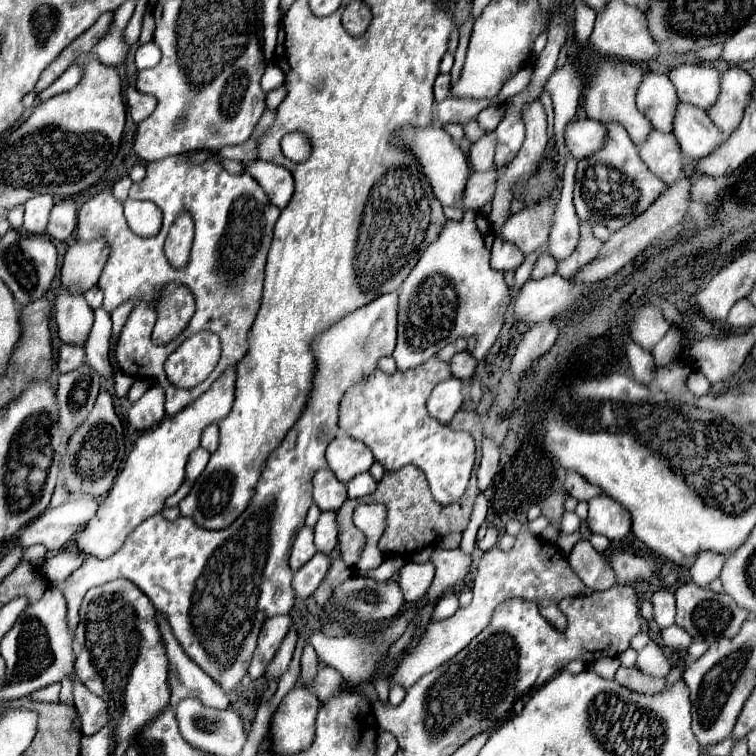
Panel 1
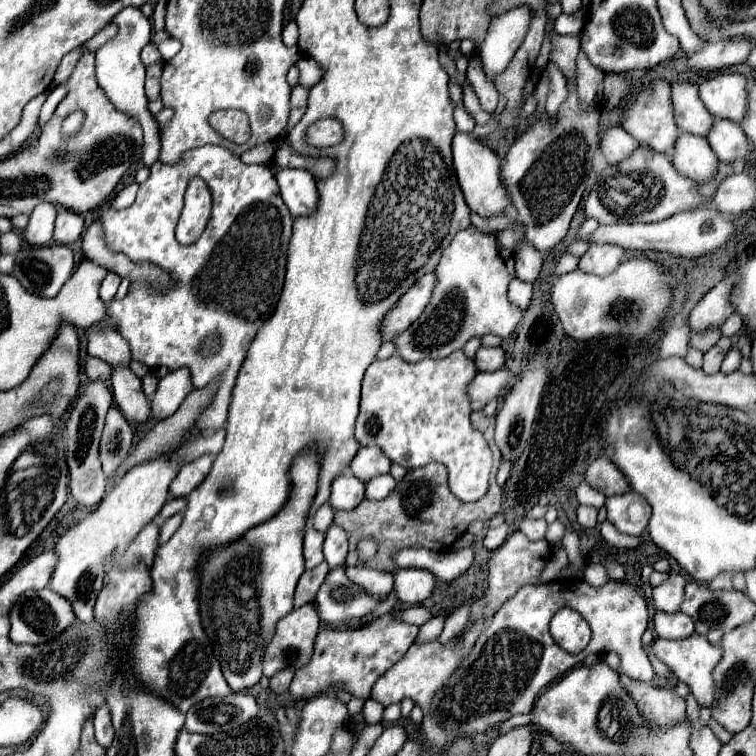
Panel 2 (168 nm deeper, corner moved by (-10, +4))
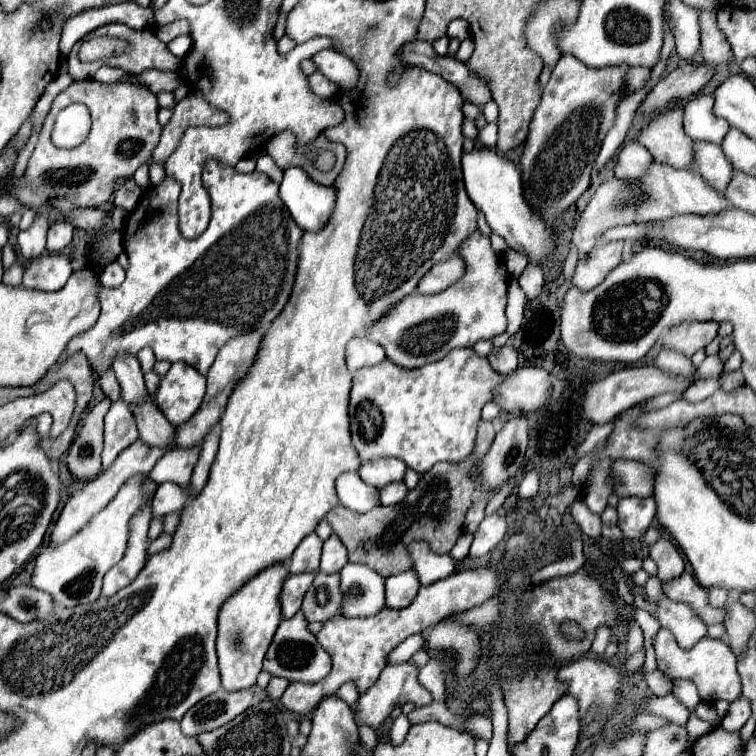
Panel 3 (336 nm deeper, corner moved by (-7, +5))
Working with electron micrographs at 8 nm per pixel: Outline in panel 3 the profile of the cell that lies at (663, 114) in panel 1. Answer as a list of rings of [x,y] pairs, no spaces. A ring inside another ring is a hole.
[[[699,94],[685,106],[685,134],[695,142],[721,144],[729,130],[729,122],[713,114],[713,102],[711,94]]]

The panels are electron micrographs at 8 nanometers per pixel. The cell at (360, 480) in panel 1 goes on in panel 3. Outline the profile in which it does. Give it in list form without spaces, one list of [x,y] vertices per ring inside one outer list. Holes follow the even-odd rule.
[[[391,482],[385,488],[381,488],[381,504],[383,506],[393,506],[397,502],[403,502],[407,492],[409,492],[409,488],[403,482]]]

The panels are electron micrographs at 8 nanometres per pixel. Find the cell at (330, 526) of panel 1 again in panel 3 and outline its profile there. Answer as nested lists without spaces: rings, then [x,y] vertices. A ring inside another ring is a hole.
[[[335,534],[323,544],[323,554],[321,554],[321,572],[325,574],[335,574],[347,564],[347,548]]]

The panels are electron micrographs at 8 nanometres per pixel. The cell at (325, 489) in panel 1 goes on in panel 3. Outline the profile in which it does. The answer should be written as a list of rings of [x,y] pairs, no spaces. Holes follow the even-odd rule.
[[[347,472],[337,478],[339,502],[353,512],[367,512],[379,504],[379,490],[359,478],[357,472]]]

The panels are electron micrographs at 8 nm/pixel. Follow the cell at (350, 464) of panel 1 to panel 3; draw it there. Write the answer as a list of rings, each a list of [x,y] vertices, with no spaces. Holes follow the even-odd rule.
[[[379,458],[375,462],[365,462],[359,470],[359,476],[375,488],[383,488],[387,482],[401,482],[405,472],[407,464],[403,464],[399,458]]]

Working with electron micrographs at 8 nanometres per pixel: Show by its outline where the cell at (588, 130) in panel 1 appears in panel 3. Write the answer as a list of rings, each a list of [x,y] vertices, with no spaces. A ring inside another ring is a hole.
[[[631,142],[621,148],[615,164],[615,178],[625,180],[625,182],[635,182],[647,174],[649,166],[653,162],[651,152],[647,152],[645,146],[639,142]]]

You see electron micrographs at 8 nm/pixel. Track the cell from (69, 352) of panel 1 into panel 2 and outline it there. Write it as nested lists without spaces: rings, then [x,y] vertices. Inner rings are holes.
[[[96,357],[84,359],[84,371],[86,371],[88,379],[102,379],[102,381],[110,379],[110,365],[102,359],[96,359]]]

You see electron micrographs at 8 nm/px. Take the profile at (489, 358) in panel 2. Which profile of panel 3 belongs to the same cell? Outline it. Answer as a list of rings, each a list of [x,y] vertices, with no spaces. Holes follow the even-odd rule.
[[[507,344],[503,348],[493,348],[493,352],[487,356],[489,364],[493,370],[497,370],[499,374],[511,374],[517,368],[517,350]]]

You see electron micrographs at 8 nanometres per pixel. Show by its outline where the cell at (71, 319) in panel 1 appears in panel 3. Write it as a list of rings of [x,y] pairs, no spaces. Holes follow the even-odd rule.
[[[129,354],[117,356],[113,362],[113,372],[121,384],[121,396],[125,402],[135,404],[135,402],[143,402],[143,398],[153,400],[153,396],[145,388],[143,372],[135,356]]]

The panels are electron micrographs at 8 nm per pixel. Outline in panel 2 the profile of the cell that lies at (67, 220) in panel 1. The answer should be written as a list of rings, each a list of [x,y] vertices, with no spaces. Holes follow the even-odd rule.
[[[60,209],[58,217],[56,217],[56,231],[54,231],[54,241],[68,245],[74,243],[84,231],[84,219],[74,213],[74,211],[66,211]]]

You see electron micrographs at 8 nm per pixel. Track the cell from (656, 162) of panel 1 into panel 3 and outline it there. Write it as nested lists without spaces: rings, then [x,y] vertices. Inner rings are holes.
[[[697,142],[695,144],[695,164],[691,168],[693,172],[701,174],[709,186],[713,186],[719,192],[725,192],[725,188],[731,182],[733,166],[725,158],[721,146],[715,146],[711,142]]]

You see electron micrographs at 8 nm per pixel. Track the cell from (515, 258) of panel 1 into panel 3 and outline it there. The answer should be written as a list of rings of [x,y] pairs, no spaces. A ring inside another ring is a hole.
[[[527,264],[523,274],[519,276],[519,286],[523,288],[527,300],[533,300],[539,296],[541,286],[543,286],[543,272],[537,264]]]

